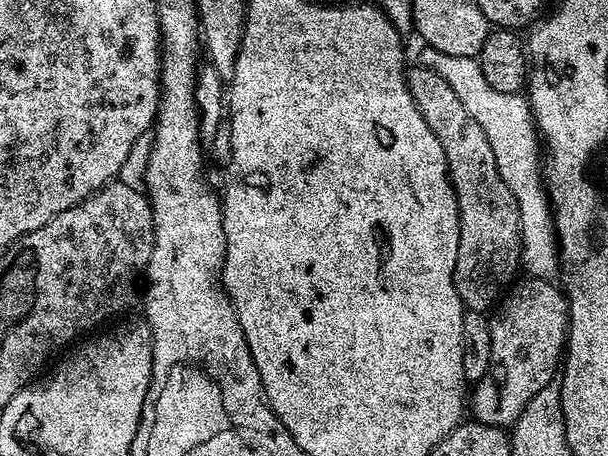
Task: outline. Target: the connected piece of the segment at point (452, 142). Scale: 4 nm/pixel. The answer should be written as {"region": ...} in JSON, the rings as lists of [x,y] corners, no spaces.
{"region":[[[414,65],[414,69],[412,66],[406,72],[405,82],[409,84],[411,99],[415,99],[423,119],[427,119],[427,127],[435,131],[435,139],[443,146],[443,155],[447,155],[449,180],[453,182],[459,207],[459,255],[453,282],[466,310],[488,314],[519,273],[519,203],[515,203],[511,187],[503,183],[503,175],[499,175],[499,167],[495,167],[495,151],[491,151],[483,127],[467,115],[467,107],[459,103],[455,91],[451,91],[451,86],[441,76],[435,75],[426,65]]]}

